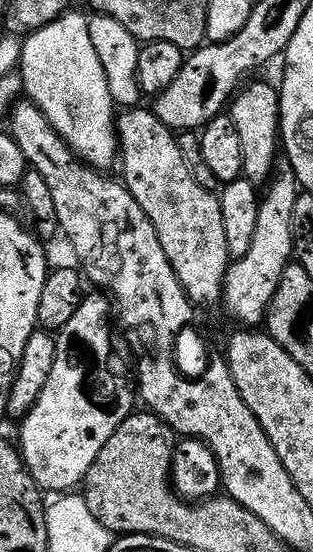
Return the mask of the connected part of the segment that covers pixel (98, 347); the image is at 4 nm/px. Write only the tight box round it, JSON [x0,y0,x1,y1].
[19,291,127,494]

